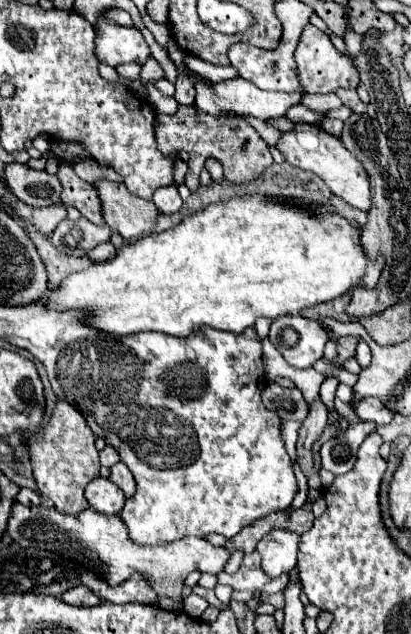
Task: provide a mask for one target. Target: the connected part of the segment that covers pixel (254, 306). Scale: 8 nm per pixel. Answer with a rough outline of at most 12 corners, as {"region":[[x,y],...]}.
{"region":[[208,205],[40,301],[242,333],[376,285],[354,221]]}

